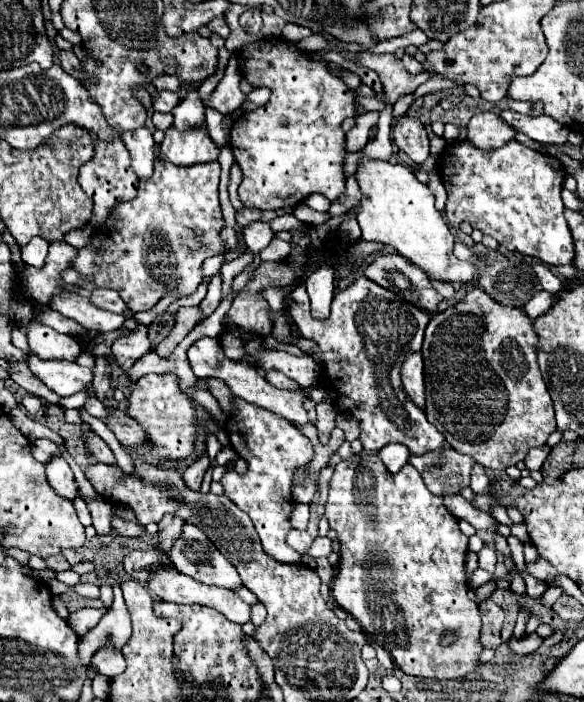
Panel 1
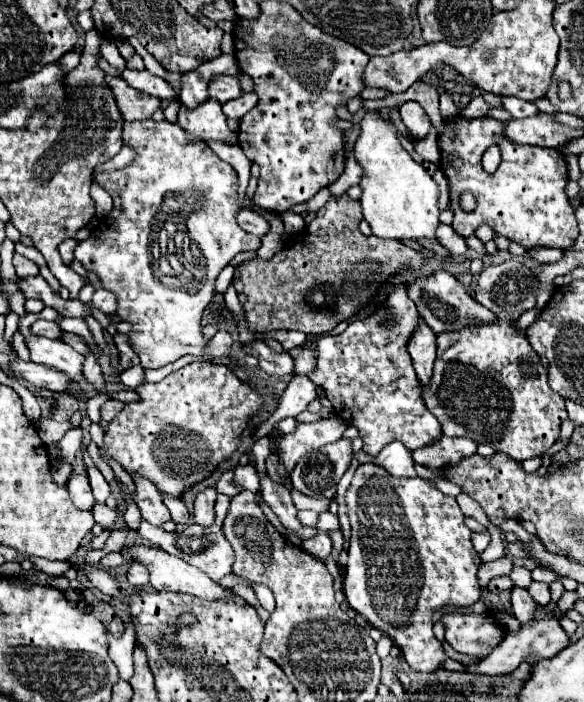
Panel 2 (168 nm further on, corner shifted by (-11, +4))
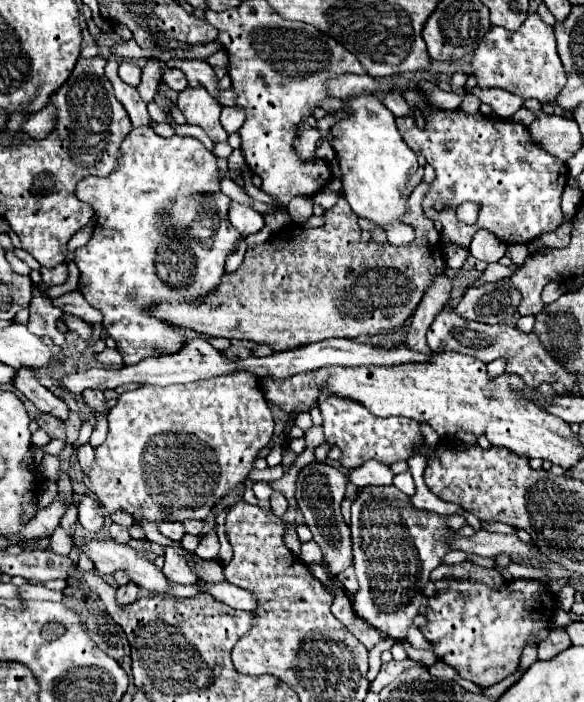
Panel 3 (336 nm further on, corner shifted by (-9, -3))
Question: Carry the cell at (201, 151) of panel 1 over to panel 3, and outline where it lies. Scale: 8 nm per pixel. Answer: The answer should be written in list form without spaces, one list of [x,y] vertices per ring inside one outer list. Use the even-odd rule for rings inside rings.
[[[186,88],[178,94],[176,106],[188,124],[200,126],[212,142],[226,142],[228,132],[220,124],[222,106],[206,92],[206,88]]]

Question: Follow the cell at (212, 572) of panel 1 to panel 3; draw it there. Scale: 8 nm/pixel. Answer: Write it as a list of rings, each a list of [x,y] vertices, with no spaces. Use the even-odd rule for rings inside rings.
[[[174,542],[164,548],[164,574],[176,584],[196,584],[200,580],[200,570],[196,560],[184,558],[184,548]]]

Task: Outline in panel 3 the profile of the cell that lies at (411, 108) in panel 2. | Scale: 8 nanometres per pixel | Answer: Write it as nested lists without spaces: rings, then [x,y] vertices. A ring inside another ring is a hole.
[[[400,90],[386,94],[384,104],[386,104],[386,108],[388,108],[396,118],[410,116],[410,106],[406,106],[406,100],[404,100],[404,96],[400,94]]]

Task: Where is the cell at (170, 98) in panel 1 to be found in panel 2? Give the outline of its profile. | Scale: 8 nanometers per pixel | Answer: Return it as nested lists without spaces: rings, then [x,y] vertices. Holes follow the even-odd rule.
[[[124,69],[122,77],[130,87],[134,87],[142,93],[148,93],[148,95],[154,95],[154,97],[160,97],[160,99],[174,99],[176,97],[176,91],[162,77],[156,77],[156,75],[148,73],[146,69],[144,71]]]

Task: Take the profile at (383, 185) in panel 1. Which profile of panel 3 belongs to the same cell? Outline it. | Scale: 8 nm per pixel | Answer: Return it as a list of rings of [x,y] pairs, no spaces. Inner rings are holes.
[[[376,96],[348,98],[348,108],[352,110],[350,118],[340,120],[330,130],[342,170],[342,194],[346,188],[344,196],[356,216],[386,230],[390,222],[402,222],[402,216],[406,216],[406,190],[418,170],[418,160],[396,130],[394,116]]]

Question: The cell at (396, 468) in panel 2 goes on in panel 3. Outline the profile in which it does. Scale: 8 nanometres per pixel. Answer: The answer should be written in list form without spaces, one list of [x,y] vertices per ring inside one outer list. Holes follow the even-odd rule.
[[[368,460],[366,464],[358,466],[352,470],[350,474],[350,482],[356,484],[358,488],[364,488],[364,486],[388,486],[392,484],[392,478],[394,478],[394,472],[388,464],[382,464],[380,460]]]

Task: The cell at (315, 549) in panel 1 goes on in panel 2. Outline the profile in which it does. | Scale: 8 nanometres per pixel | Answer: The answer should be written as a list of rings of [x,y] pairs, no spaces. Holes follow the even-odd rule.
[[[318,531],[314,537],[302,541],[302,549],[308,551],[310,555],[314,555],[316,559],[326,559],[332,551],[332,541],[326,531]]]

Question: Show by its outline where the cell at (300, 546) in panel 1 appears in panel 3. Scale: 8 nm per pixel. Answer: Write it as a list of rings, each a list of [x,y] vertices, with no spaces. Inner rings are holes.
[[[272,492],[272,496],[270,496],[270,506],[272,506],[272,512],[282,518],[284,512],[286,512],[286,508],[288,508],[288,502],[286,502],[286,498],[284,498],[280,492]]]

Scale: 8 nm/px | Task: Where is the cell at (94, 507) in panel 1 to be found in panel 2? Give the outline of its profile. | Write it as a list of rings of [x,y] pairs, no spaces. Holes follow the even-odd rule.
[[[82,449],[82,459],[84,459],[84,467],[86,467],[86,473],[88,473],[88,479],[90,479],[90,485],[92,485],[92,493],[94,493],[98,503],[104,503],[106,497],[110,495],[110,485],[106,483],[106,479],[98,471],[98,467],[94,465],[94,461],[92,461],[92,457],[88,455],[86,449]]]

